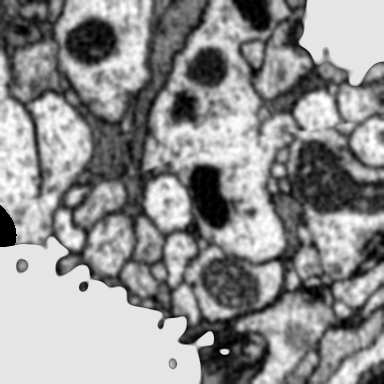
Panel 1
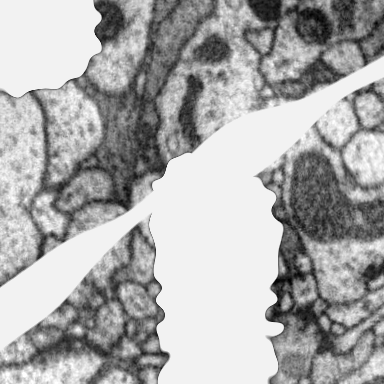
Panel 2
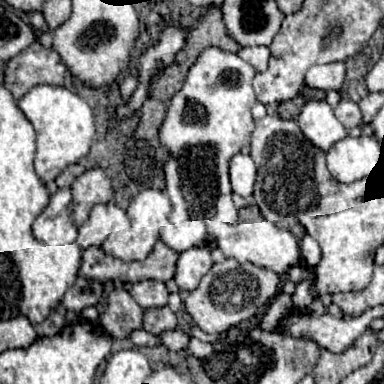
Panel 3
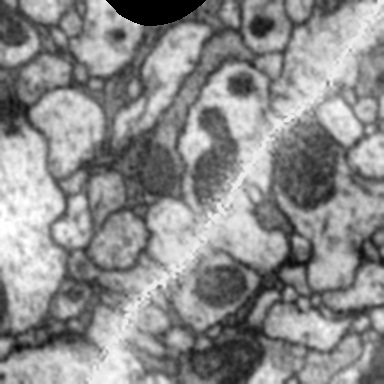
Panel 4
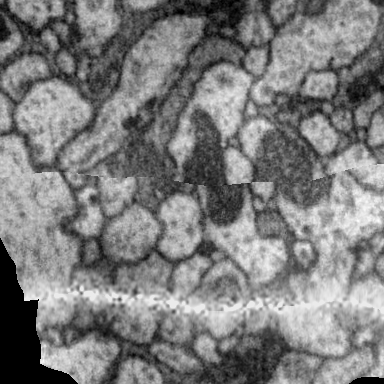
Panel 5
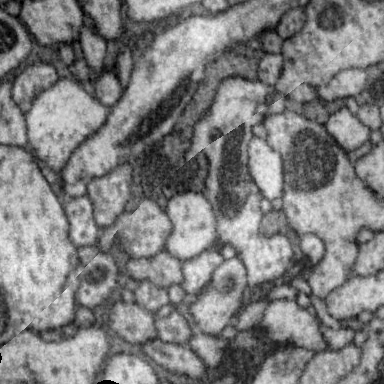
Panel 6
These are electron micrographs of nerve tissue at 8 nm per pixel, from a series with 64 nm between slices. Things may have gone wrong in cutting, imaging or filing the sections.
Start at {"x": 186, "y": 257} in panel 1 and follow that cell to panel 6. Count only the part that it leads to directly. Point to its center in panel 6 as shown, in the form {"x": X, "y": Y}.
{"x": 198, "y": 273}

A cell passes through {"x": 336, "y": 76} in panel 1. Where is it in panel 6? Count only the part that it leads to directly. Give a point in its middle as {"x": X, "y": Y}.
{"x": 349, "y": 83}

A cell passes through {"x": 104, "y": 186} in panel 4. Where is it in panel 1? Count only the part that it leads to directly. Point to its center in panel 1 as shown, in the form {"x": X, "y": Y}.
{"x": 111, "y": 195}

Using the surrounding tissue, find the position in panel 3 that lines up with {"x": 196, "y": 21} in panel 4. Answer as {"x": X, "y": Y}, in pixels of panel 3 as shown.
{"x": 184, "y": 16}

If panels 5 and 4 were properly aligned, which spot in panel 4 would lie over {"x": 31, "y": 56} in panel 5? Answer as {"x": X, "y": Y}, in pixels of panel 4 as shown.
{"x": 46, "y": 62}

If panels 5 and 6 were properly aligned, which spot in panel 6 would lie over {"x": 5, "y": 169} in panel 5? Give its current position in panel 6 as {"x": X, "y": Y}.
{"x": 16, "y": 176}

